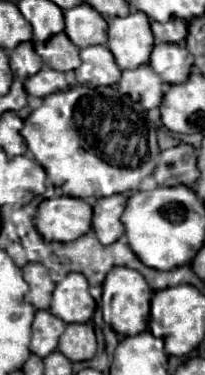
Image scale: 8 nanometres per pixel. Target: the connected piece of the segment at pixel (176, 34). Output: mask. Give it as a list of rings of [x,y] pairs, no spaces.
[[[171,19],[169,23],[151,21],[151,29],[155,35],[155,43],[181,43],[187,35],[187,21],[185,19]]]

